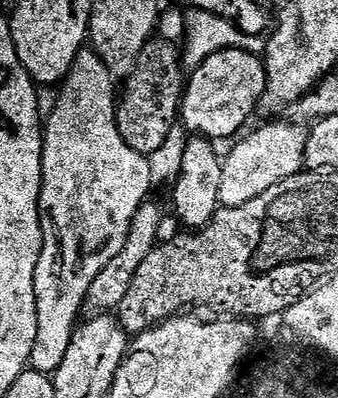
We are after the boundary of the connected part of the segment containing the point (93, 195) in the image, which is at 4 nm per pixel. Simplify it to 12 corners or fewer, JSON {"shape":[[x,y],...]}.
{"shape":[[82,49],[43,126],[32,369],[50,376],[154,189]]}

